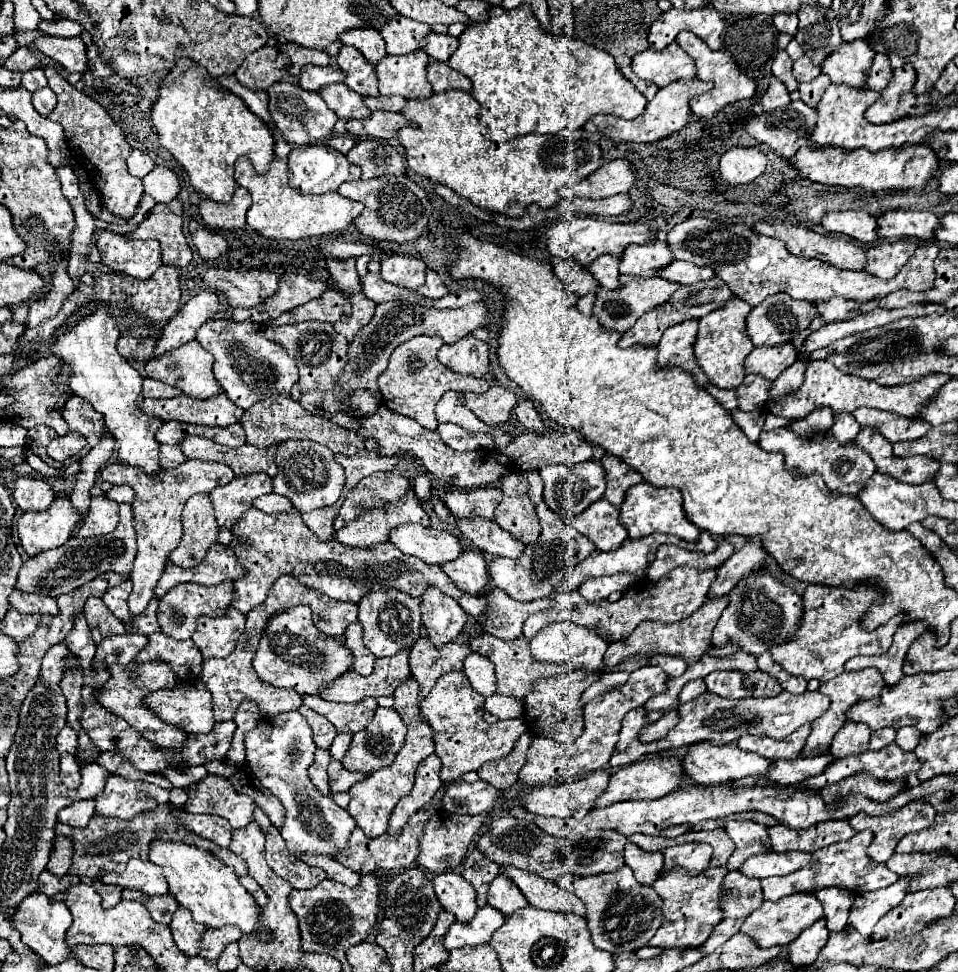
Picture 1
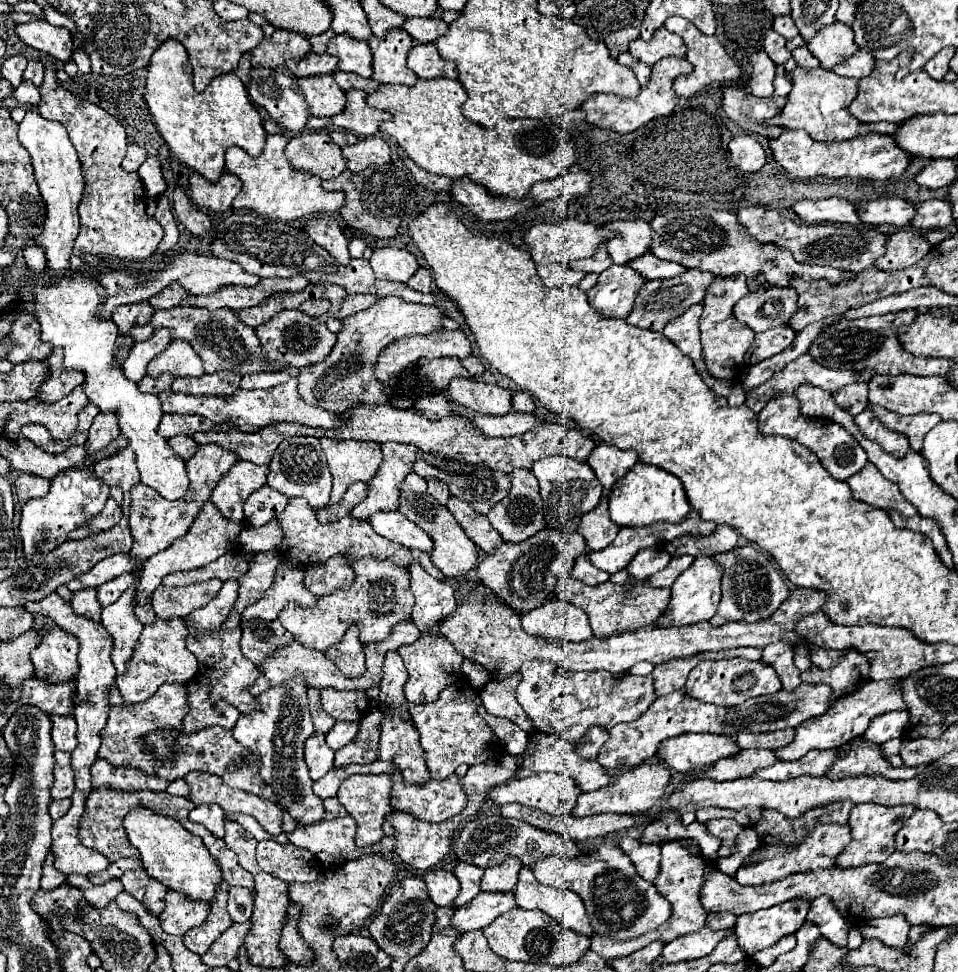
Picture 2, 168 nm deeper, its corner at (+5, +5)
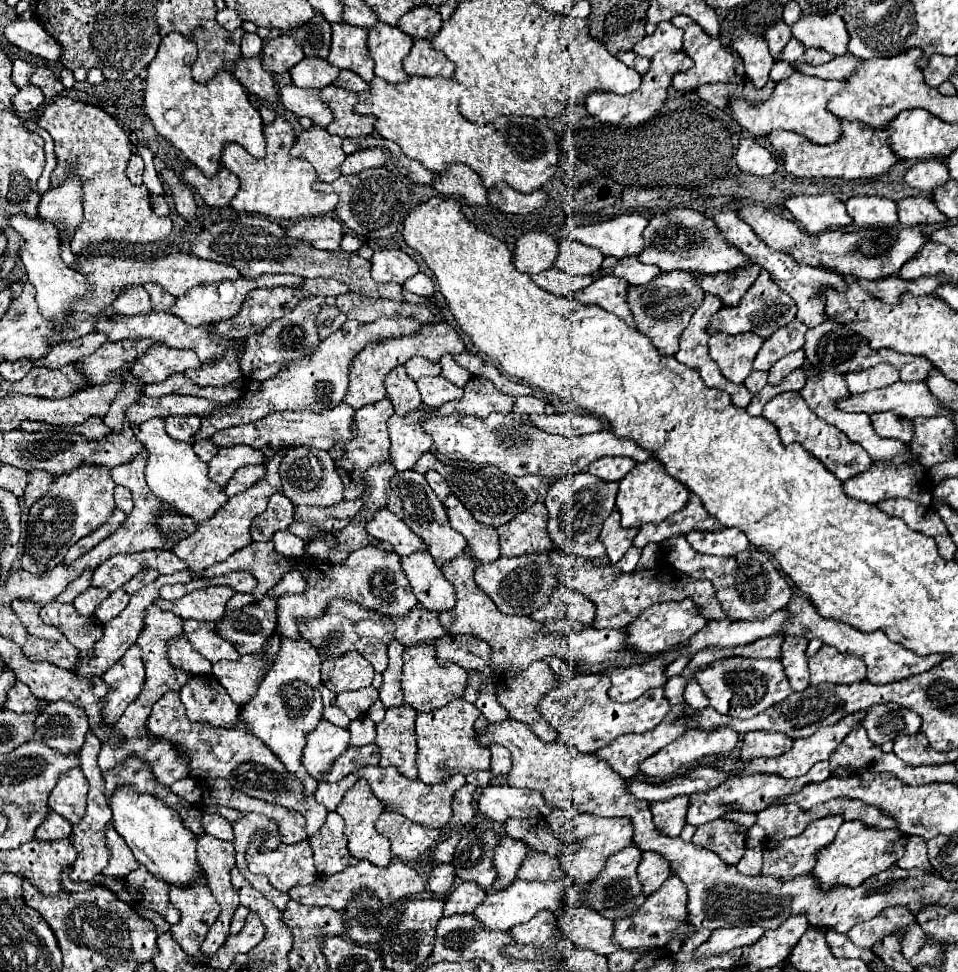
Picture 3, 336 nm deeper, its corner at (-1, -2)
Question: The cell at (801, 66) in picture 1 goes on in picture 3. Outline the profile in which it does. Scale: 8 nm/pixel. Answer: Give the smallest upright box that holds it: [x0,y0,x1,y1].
[805,49,835,65]

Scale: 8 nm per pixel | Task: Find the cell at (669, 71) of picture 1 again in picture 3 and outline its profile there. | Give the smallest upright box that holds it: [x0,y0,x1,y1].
[633,21,683,59]

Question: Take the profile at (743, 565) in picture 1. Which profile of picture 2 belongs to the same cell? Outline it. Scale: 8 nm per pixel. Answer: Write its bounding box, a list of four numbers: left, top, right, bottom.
[655,556,721,626]

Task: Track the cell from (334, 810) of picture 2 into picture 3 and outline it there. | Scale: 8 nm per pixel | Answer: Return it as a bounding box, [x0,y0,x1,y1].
[309,811,351,875]

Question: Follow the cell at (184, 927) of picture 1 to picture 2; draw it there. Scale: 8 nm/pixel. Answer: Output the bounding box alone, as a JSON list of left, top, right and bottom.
[159,892,209,936]

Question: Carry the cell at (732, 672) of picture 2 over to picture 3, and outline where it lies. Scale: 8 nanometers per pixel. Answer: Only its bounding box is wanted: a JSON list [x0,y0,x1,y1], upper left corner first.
[695,657,793,719]

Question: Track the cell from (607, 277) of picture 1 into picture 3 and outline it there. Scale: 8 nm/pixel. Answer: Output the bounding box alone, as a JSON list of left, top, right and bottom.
[555,237,603,275]

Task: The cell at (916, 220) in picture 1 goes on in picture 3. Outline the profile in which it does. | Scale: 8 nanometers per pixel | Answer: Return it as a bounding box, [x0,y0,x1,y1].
[847,197,897,225]

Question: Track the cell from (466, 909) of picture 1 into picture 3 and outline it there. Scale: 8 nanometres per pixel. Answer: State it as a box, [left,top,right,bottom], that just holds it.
[429,863,455,895]

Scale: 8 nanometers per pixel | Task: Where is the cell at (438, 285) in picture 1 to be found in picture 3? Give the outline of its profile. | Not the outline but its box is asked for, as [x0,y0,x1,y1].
[403,273,433,297]

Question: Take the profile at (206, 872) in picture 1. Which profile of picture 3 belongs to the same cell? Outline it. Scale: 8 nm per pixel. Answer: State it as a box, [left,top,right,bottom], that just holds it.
[109,789,203,887]

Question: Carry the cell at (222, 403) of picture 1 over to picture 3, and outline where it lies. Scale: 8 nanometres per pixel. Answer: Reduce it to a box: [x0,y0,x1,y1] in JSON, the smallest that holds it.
[185,359,243,387]

